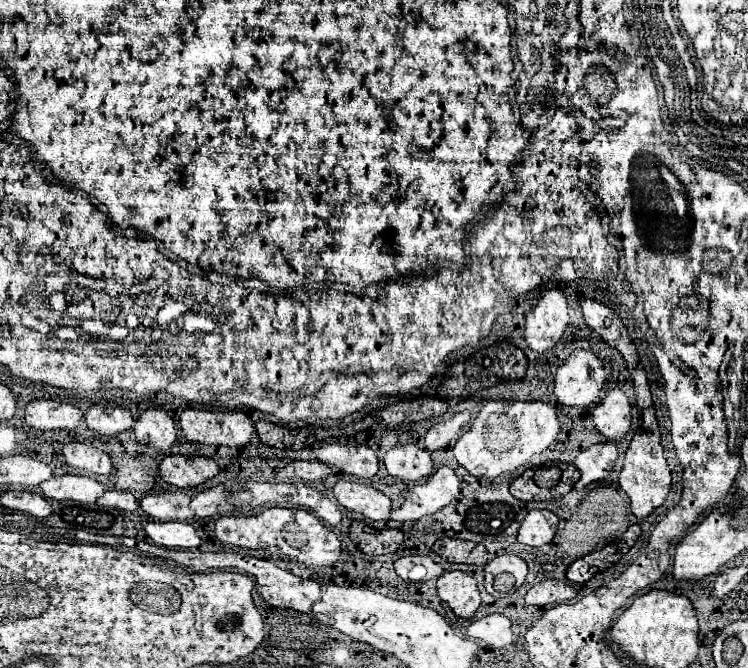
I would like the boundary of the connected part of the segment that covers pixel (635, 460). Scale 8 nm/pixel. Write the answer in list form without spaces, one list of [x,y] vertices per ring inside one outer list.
[[[647,406],[641,408],[641,432],[635,432],[625,452],[625,464],[619,474],[619,484],[629,496],[631,510],[637,518],[649,516],[665,502],[669,495],[669,488],[672,485],[671,470],[667,466],[667,458],[661,446],[661,430],[659,430],[657,416],[653,416],[653,408],[647,408]]]

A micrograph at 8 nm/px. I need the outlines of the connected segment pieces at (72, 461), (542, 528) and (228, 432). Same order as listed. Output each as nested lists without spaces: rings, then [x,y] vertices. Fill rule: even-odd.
[[[65,444],[63,456],[69,466],[81,468],[91,474],[109,474],[113,468],[111,458],[105,452],[85,446],[85,444]]]
[[[531,510],[519,528],[517,540],[529,546],[549,544],[557,532],[557,524],[559,524],[557,514],[549,510]]]
[[[187,408],[183,410],[183,414],[179,416],[179,426],[183,428],[183,434],[187,436],[189,442],[199,442],[199,444],[213,444],[213,446],[221,448],[236,448],[225,446],[244,446],[251,440],[251,436],[255,434],[255,422],[251,420],[251,416],[247,412],[235,410],[235,412],[213,412],[213,410],[197,410],[197,408]]]

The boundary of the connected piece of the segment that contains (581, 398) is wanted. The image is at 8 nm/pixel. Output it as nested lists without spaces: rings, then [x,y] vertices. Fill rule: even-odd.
[[[579,350],[559,368],[555,378],[555,396],[563,406],[589,406],[597,400],[605,384],[605,368],[597,354]]]

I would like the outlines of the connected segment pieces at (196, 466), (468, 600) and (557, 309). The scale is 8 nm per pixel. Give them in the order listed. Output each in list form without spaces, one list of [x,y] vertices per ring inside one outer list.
[[[169,454],[159,464],[159,474],[165,482],[179,488],[193,488],[203,484],[205,480],[217,476],[219,468],[213,460],[201,456],[185,456],[185,454]]]
[[[445,572],[437,580],[439,598],[449,604],[449,608],[465,620],[471,620],[481,604],[477,582],[467,572]]]
[[[551,288],[541,296],[535,308],[525,316],[523,338],[529,350],[553,348],[569,324],[569,304],[559,288]]]

